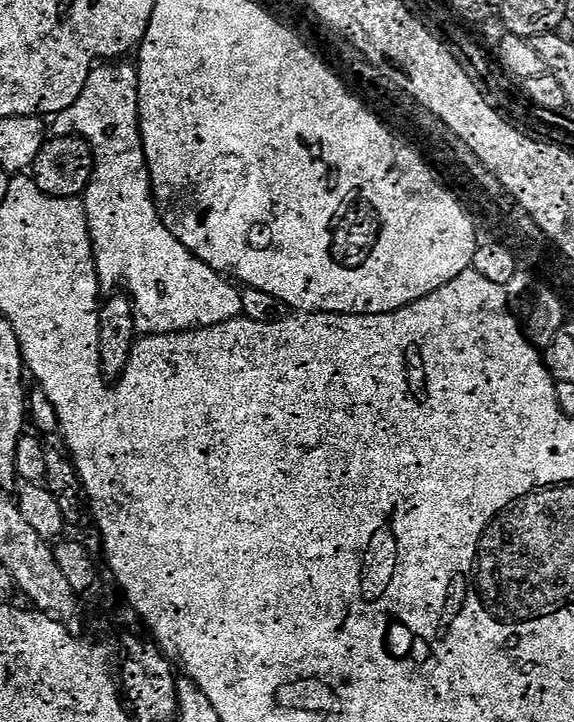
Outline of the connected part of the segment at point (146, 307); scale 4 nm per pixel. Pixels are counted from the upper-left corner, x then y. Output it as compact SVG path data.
M116 66L93 68L84 89L71 104L61 107L60 112L54 116L56 136L75 136L92 149L94 175L83 193L82 203L88 212L88 229L92 231L92 247L96 253L96 273L100 278L100 287L104 290L120 287L120 290L127 293L134 305L135 315L144 319L147 331L152 334L191 332L197 328L212 329L222 322L235 320L244 311L241 289L231 279L202 263L164 225L161 209L154 199L152 177L144 158L144 141L140 138L140 85L135 75L119 80L119 70L112 67Z

